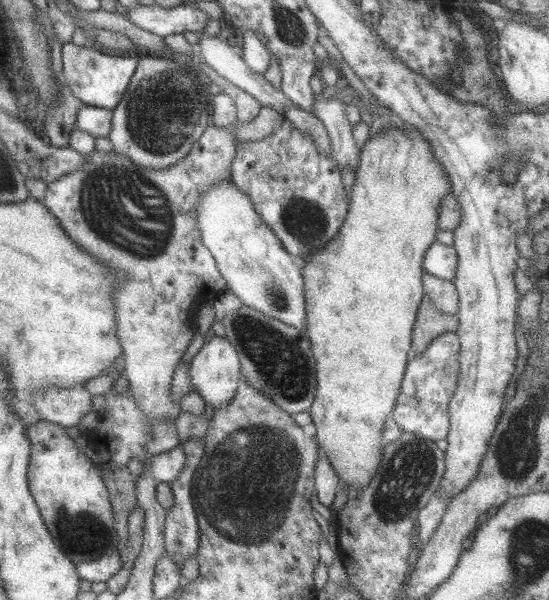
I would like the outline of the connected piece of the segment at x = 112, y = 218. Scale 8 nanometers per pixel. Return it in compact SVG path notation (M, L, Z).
M227 127L209 128L203 133L203 136L195 143L191 149L191 153L186 158L181 159L177 164L172 167L163 170L153 170L141 165L136 165L129 157L122 155L116 151L110 151L107 153L97 152L95 149L87 154L87 162L83 168L76 171L68 172L65 176L59 177L56 181L48 184L48 189L45 193L44 205L48 207L56 219L60 220L60 225L66 229L68 235L75 239L76 243L80 247L84 247L84 251L88 251L94 257L98 259L100 263L108 265L114 268L118 273L118 279L120 284L116 288L115 302L117 305L117 320L119 323L119 336L120 341L123 343L124 357L122 362L124 364L124 374L130 380L131 394L134 395L136 403L139 404L140 409L150 419L160 421L167 417L178 417L181 415L180 407L173 400L172 388L175 378L175 371L180 365L186 349L190 347L192 339L194 339L194 333L192 328L196 327L196 321L194 321L194 314L198 313L198 309L202 305L208 303L212 304L216 298L220 297L224 292L229 291L227 280L224 279L220 268L217 265L215 256L212 255L210 249L204 245L202 239L202 231L200 231L200 225L198 223L199 205L202 203L203 197L215 186L227 181L233 181L233 163L235 162L240 141L233 136L232 129Z

